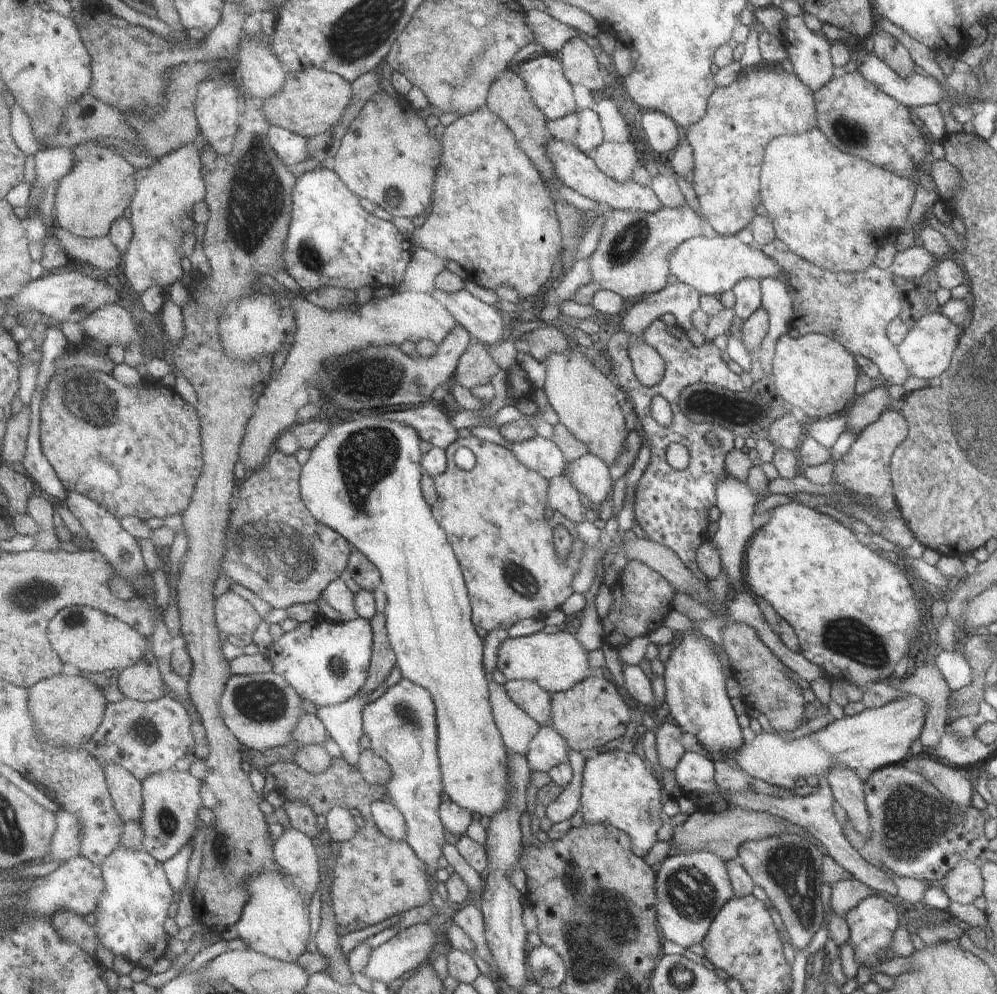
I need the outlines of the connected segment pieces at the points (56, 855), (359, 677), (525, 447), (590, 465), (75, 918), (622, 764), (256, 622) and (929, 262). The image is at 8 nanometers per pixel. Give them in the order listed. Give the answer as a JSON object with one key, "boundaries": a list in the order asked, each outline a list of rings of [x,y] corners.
{"boundaries":[[[[59,810],[55,812],[58,822],[57,832],[53,835],[52,850],[47,860],[68,861],[82,855],[82,828],[76,814]]],[[[317,615],[272,641],[269,659],[274,671],[284,676],[304,700],[317,707],[330,707],[347,702],[365,686],[372,665],[373,641],[371,621],[361,616],[335,623]]],[[[537,435],[533,440],[510,443],[509,448],[525,466],[541,473],[547,480],[553,480],[566,472],[567,460],[552,440]]],[[[587,453],[570,461],[570,481],[598,507],[613,490],[610,466],[594,454]]],[[[63,909],[52,917],[53,926],[61,937],[78,944],[85,952],[95,956],[95,950],[99,946],[98,936],[94,926],[85,922],[76,912]]],[[[620,748],[604,753],[586,755],[585,766],[582,780],[581,811],[584,822],[587,825],[611,825],[623,832],[629,834],[632,838],[633,852],[637,856],[644,857],[648,855],[651,847],[657,843],[657,832],[663,826],[663,788],[659,784],[654,774],[651,774],[645,766],[645,759],[641,760],[635,753],[627,753]]],[[[223,593],[214,603],[218,627],[223,636],[251,635],[261,626],[262,618],[257,608],[239,594]]],[[[916,243],[913,247],[898,251],[888,269],[893,275],[910,279],[924,275],[935,264],[938,264],[936,258]]]]}

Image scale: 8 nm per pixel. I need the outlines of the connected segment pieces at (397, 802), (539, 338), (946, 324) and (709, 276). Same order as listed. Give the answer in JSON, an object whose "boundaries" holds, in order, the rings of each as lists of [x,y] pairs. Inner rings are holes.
{"boundaries":[[[[401,679],[378,699],[364,708],[363,732],[369,737],[372,749],[389,763],[394,777],[385,786],[393,804],[404,814],[408,822],[407,842],[428,864],[430,902],[436,910],[444,911],[446,903],[437,892],[435,872],[440,869],[439,858],[444,856],[446,828],[440,815],[445,793],[442,783],[440,756],[438,755],[438,722],[435,720],[435,700],[429,689],[409,679]]],[[[545,326],[533,330],[527,337],[529,354],[540,363],[545,364],[550,354],[557,354],[570,349],[572,339],[566,337],[556,327]]],[[[933,311],[917,320],[915,326],[908,330],[902,341],[896,345],[896,351],[909,375],[923,378],[923,380],[933,376],[938,377],[949,368],[950,358],[962,335],[961,332],[963,328],[959,328],[958,324],[949,320],[940,311]]],[[[717,234],[713,238],[697,237],[684,242],[676,250],[674,255],[670,256],[670,269],[677,279],[685,284],[690,284],[697,289],[699,296],[711,295],[717,297],[724,292],[731,291],[736,282],[743,277],[751,277],[755,280],[760,278],[777,279],[781,275],[781,270],[777,264],[770,258],[767,258],[759,249],[753,249],[751,246],[742,243],[739,239],[729,239],[729,237],[719,237]]]]}

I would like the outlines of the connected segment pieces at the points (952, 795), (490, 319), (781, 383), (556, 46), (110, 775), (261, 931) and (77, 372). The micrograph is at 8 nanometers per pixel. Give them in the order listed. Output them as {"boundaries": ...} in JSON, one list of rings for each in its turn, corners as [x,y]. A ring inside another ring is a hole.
{"boundaries":[[[[925,754],[908,755],[901,764],[911,773],[917,773],[929,781],[945,798],[956,804],[960,811],[970,805],[973,786],[962,769],[949,766]]],[[[435,286],[431,296],[448,308],[456,320],[484,345],[493,346],[504,340],[508,317],[497,312],[495,305],[485,304],[466,289],[447,292]]],[[[819,333],[790,337],[782,334],[774,346],[771,374],[774,387],[791,408],[796,406],[807,421],[840,414],[853,400],[858,366],[837,341]]],[[[531,9],[525,15],[526,25],[533,32],[534,43],[541,44],[543,51],[561,52],[561,49],[575,37],[586,37],[583,32],[568,24],[559,22],[553,18],[547,11]]],[[[107,763],[103,766],[117,814],[124,826],[139,823],[144,818],[144,790],[142,781],[123,765]]],[[[266,872],[257,876],[248,876],[251,882],[250,898],[236,930],[239,938],[245,941],[249,949],[268,957],[297,963],[301,955],[307,952],[307,944],[312,940],[309,926],[309,901],[304,895],[301,882],[285,872]]],[[[74,366],[69,369],[57,369],[51,376],[44,394],[45,397],[40,408],[41,416],[43,416],[40,426],[43,452],[49,459],[51,466],[57,471],[61,482],[64,482],[65,488],[68,491],[77,491],[88,496],[118,519],[128,516],[136,516],[143,520],[151,520],[151,518],[164,519],[171,515],[182,515],[186,508],[189,508],[193,495],[196,492],[197,481],[204,474],[204,449],[201,450],[201,446],[204,446],[204,441],[201,442],[202,426],[196,406],[185,402],[185,399],[179,396],[180,393],[173,386],[151,388],[140,384],[133,388],[127,388],[127,386],[123,386],[119,380],[115,380],[110,374]]]]}

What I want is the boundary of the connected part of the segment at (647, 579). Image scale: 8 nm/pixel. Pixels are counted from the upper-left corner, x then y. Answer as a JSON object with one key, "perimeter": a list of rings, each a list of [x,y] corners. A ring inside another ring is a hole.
{"perimeter":[[[628,561],[622,577],[611,586],[613,603],[609,614],[602,619],[603,639],[620,649],[627,646],[635,636],[649,636],[663,628],[667,614],[673,609],[677,590],[656,570],[641,561]]]}

